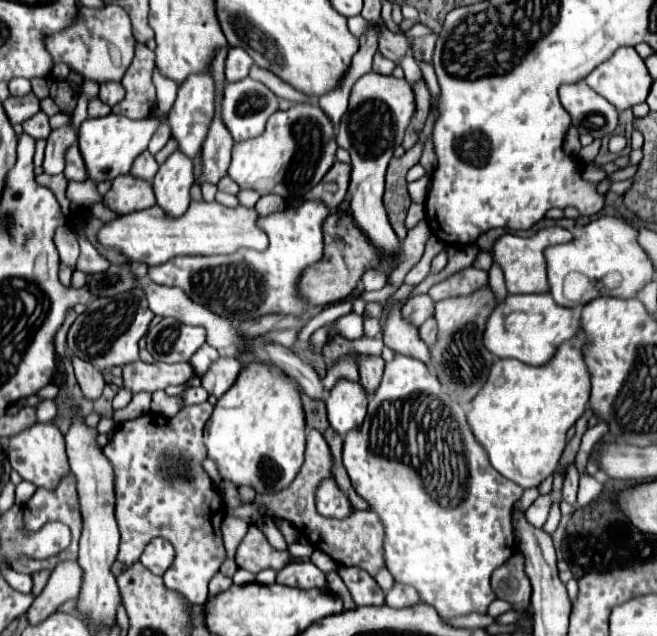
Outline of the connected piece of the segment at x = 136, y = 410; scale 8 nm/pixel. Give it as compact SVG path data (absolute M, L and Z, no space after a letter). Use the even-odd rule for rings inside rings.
M148 392L134 394L130 404L126 408L115 411L113 418L115 423L120 425L125 421L132 420L147 413L150 410L151 397L151 393Z

